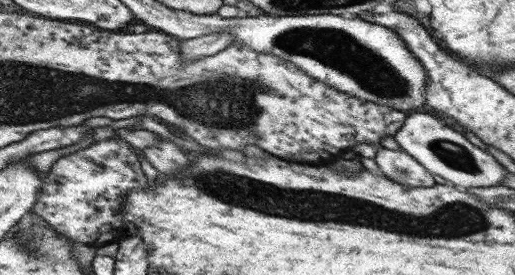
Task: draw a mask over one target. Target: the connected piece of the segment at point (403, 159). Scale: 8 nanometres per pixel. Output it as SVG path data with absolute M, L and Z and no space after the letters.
M382 147L375 153L373 160L380 174L388 180L402 184L406 188L430 188L435 184L432 175L406 152Z

